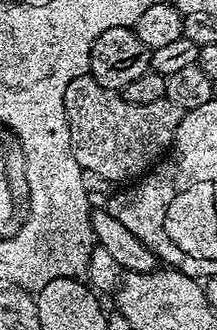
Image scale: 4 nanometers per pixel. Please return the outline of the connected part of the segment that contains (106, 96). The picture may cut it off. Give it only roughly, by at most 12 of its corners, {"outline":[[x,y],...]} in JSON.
{"outline":[[88,73],[67,85],[71,149],[113,185],[173,147],[183,114],[131,105]]}

